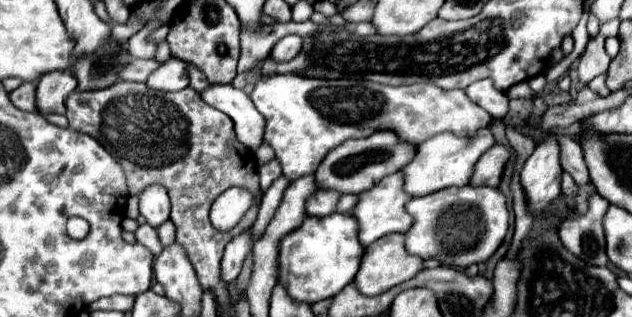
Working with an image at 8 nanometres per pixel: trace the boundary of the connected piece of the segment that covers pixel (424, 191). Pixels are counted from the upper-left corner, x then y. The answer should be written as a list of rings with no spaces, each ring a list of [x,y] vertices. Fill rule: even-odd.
[[[489,127],[479,129],[471,139],[459,139],[457,135],[441,133],[441,135],[435,135],[431,139],[423,141],[417,149],[415,159],[403,169],[405,191],[413,197],[421,197],[421,195],[429,195],[429,193],[435,193],[439,189],[445,189],[445,187],[469,185],[475,163],[493,145],[495,145],[495,137],[493,137]]]

